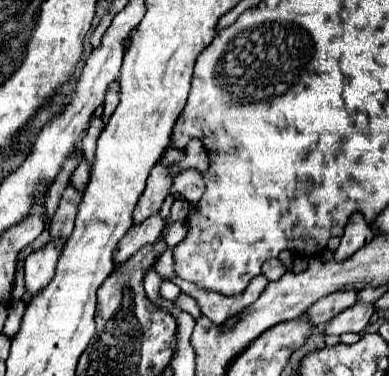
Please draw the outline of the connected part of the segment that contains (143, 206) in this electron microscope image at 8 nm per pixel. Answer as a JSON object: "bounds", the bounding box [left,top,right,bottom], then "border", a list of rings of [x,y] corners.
{"bounds":[132,148,184,224],"border":[[[168,148],[166,154],[162,156],[162,160],[154,166],[154,170],[150,172],[148,176],[148,182],[146,182],[146,190],[144,194],[140,196],[140,202],[136,204],[136,210],[132,214],[132,220],[134,224],[140,224],[144,222],[146,218],[150,218],[152,214],[156,214],[168,194],[168,190],[172,188],[174,184],[174,176],[176,174],[168,174],[168,164],[172,162],[180,162],[184,158],[184,152],[182,150],[172,150]]]}

